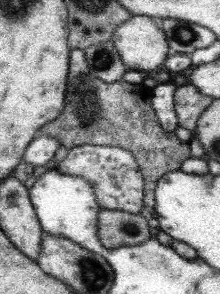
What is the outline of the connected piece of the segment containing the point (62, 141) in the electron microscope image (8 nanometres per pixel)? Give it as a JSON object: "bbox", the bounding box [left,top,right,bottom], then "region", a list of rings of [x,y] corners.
{"bbox":[37,50,189,206],"region":[[[84,50],[68,51],[65,105],[61,113],[43,124],[37,135],[48,135],[66,150],[89,144],[119,147],[132,154],[141,172],[143,184],[142,204],[154,206],[154,187],[164,173],[180,169],[181,162],[189,158],[188,142],[182,142],[173,132],[161,129],[150,102],[150,92],[141,84],[129,84],[119,79],[113,83],[101,81],[91,75],[84,58]]]}

